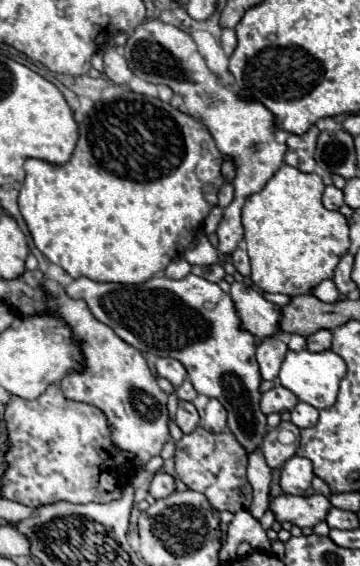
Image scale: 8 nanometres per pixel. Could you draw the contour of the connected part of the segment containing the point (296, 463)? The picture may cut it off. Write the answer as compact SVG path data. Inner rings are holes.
M292 456L280 470L280 488L286 494L304 494L312 486L312 462L302 456Z

